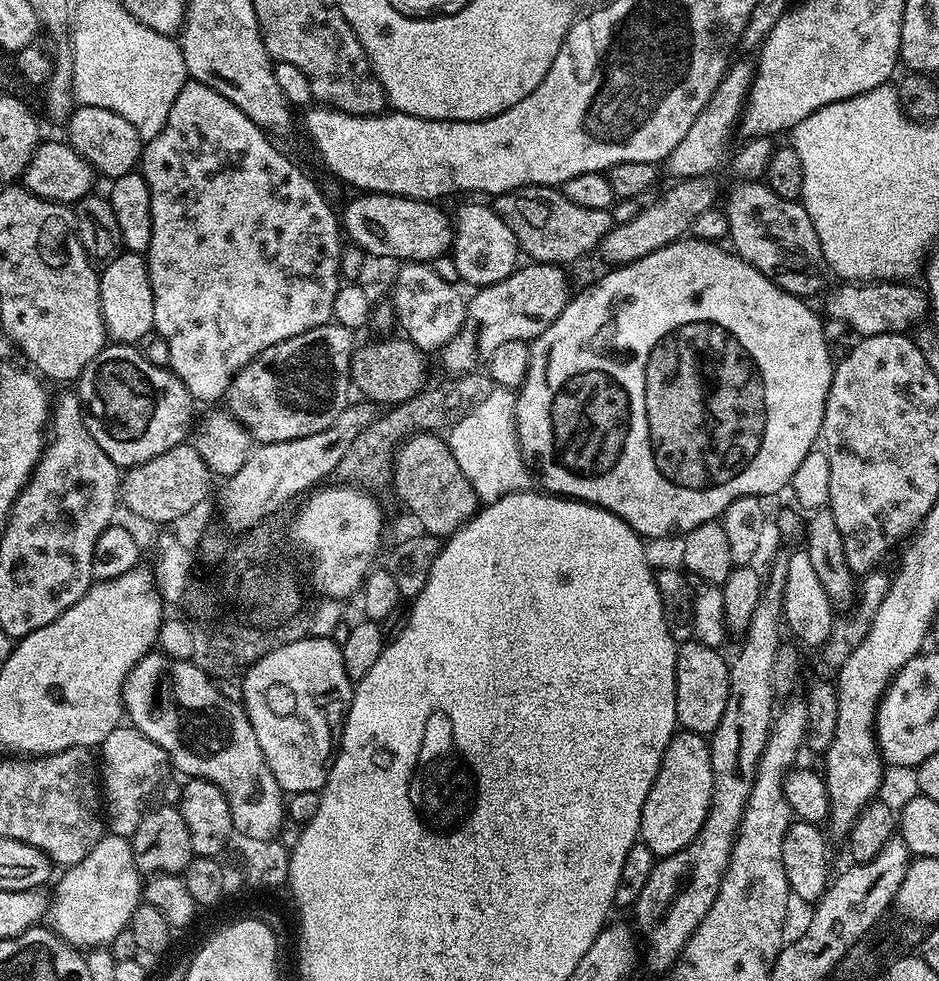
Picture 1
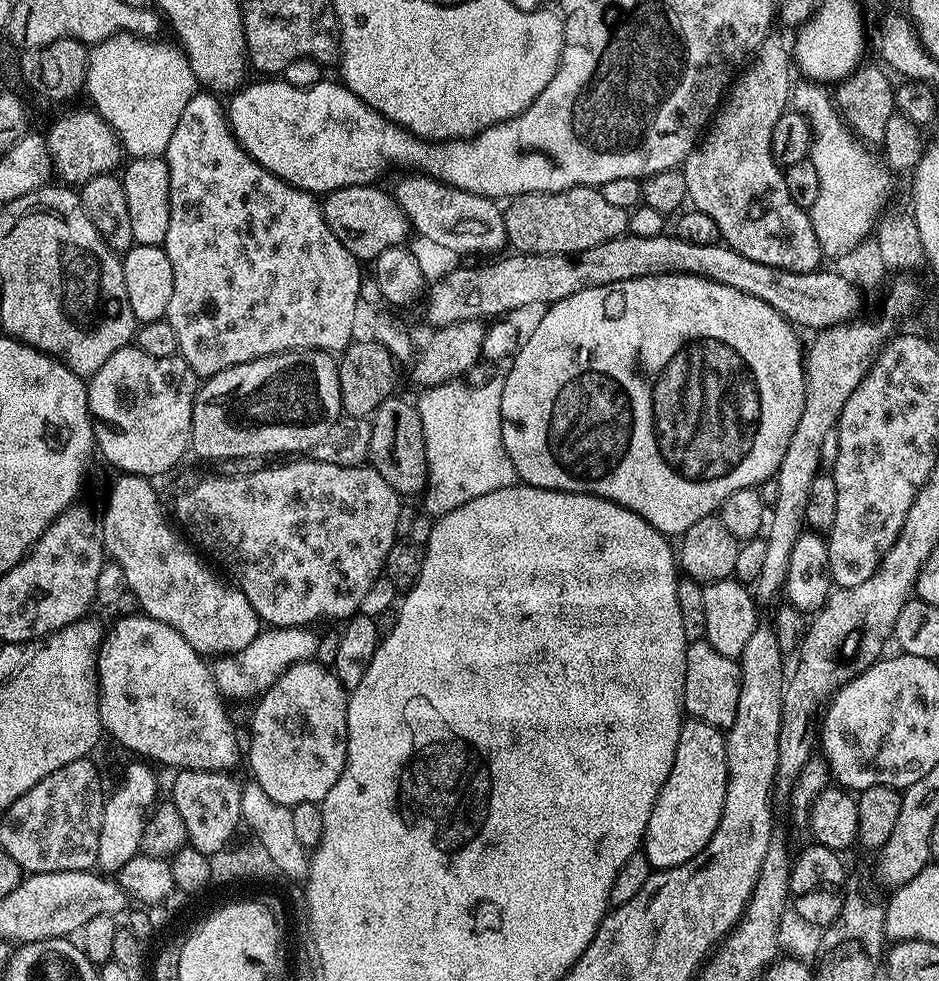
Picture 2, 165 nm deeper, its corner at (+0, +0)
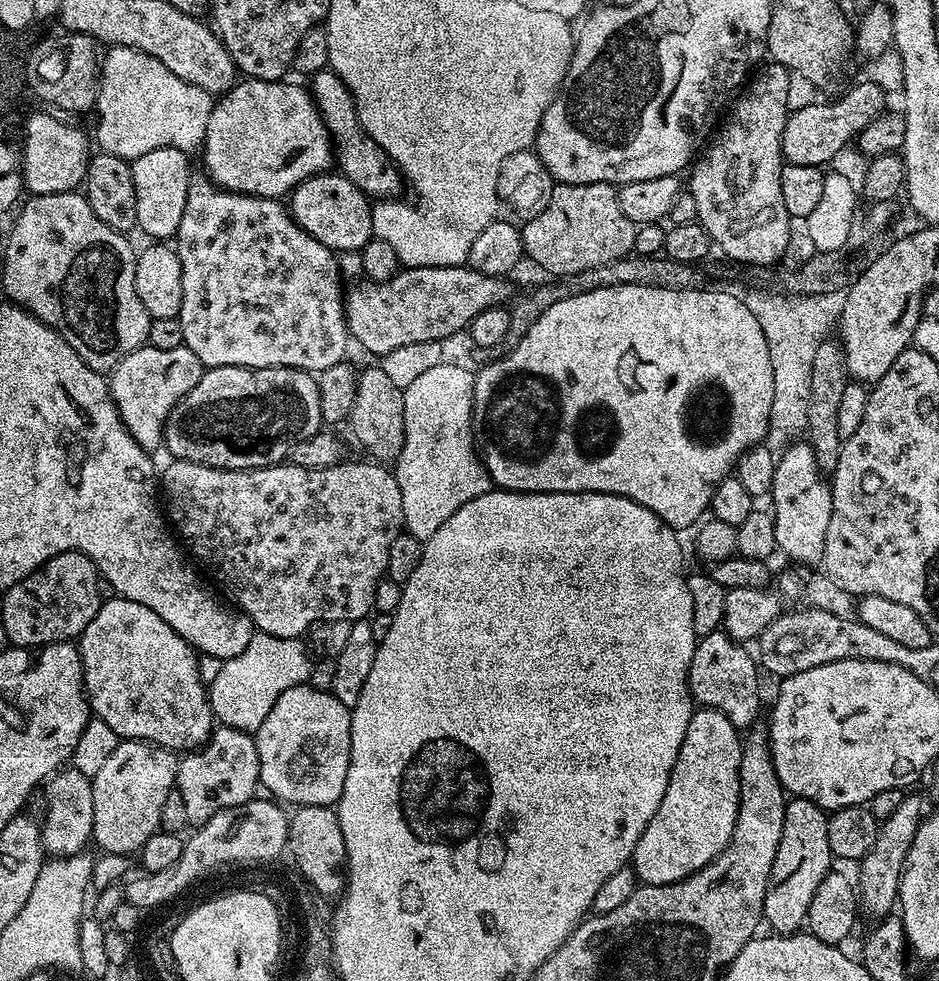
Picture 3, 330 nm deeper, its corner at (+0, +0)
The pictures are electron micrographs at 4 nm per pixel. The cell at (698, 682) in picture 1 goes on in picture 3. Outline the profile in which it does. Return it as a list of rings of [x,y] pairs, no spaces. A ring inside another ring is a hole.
[[[723,630],[706,634],[696,641],[694,658],[690,658],[688,671],[688,688],[692,691],[693,701],[701,708],[713,708],[726,714],[726,718],[730,718],[730,722],[738,730],[751,729],[755,725],[752,723],[760,716],[760,680],[756,677],[758,664],[753,653],[751,656],[744,648],[747,647],[741,641],[730,639],[727,632]]]

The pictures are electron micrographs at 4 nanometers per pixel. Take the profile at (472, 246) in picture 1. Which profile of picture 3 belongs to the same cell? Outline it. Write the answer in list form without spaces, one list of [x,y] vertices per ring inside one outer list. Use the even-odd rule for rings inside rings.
[[[325,70],[311,77],[310,91],[317,110],[332,133],[334,160],[338,165],[339,175],[354,182],[354,186],[358,186],[358,190],[362,190],[369,198],[399,197],[400,187],[403,189],[406,181],[400,175],[400,169],[384,153],[382,146],[378,146],[378,142],[374,142],[374,138],[370,138],[370,134],[366,134],[366,130],[361,126],[356,103],[346,82],[342,82],[336,72]]]

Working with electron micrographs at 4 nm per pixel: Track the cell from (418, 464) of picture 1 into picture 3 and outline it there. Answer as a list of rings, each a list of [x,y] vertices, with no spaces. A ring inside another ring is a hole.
[[[380,366],[362,370],[357,375],[356,396],[350,409],[349,424],[355,438],[373,461],[395,461],[405,440],[404,391],[395,386]]]

